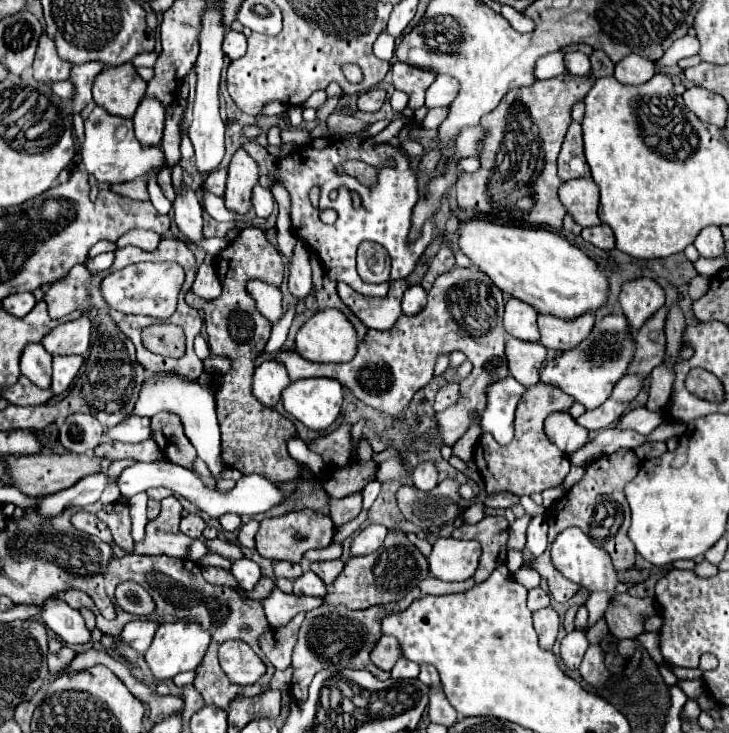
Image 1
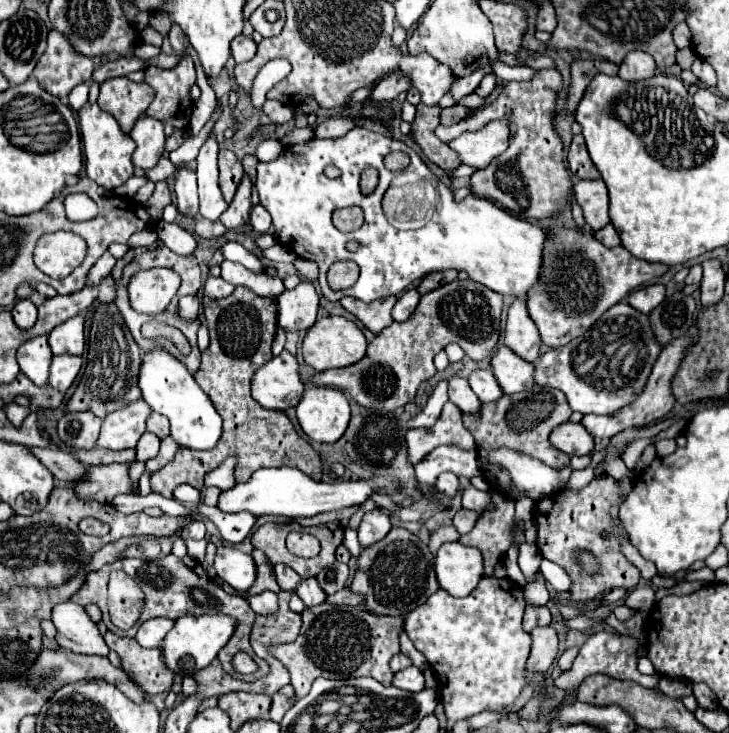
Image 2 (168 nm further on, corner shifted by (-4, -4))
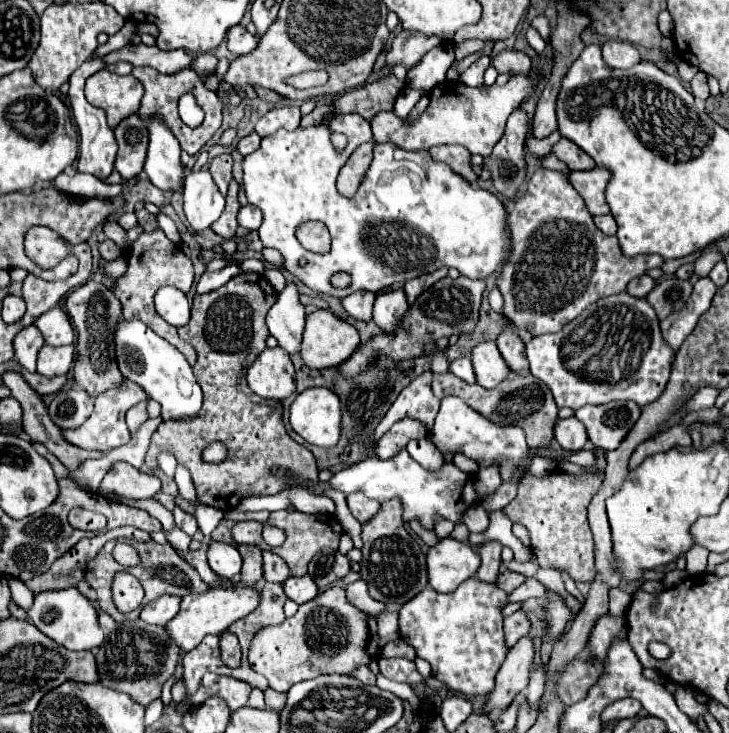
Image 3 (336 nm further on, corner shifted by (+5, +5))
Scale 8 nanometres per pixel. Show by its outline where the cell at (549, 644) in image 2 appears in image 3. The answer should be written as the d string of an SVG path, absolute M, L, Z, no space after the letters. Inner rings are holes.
M524 635L510 649L506 661L502 663L496 675L494 693L490 693L488 703L484 707L486 715L506 709L512 703L514 695L526 689L532 663L534 663L534 641L530 639L530 635Z

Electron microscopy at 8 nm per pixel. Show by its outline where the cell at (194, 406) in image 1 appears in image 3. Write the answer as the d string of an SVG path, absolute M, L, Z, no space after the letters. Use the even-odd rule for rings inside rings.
M124 319L118 325L118 335L114 337L114 343L116 343L116 359L120 373L126 379L138 383L148 393L150 399L162 405L164 421L168 419L184 421L198 417L204 401L202 389L192 375L192 367L184 361L182 353L176 347L158 337L142 321L124 321Z

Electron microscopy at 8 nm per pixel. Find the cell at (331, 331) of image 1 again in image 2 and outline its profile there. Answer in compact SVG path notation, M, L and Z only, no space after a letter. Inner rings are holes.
M343 316L319 318L303 338L303 358L311 368L315 368L315 372L325 372L329 368L345 368L349 364L355 364L365 356L365 348L367 340L363 332L357 328L355 322Z

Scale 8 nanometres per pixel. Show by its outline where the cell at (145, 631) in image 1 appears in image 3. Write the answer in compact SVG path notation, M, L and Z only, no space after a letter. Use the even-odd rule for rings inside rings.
M170 595L160 597L158 601L152 601L142 607L140 619L150 625L166 625L178 613L178 605L180 597L170 597Z

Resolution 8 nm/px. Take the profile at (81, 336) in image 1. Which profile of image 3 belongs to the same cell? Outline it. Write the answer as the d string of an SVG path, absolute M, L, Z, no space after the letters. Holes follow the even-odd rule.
M59 306L38 317L34 325L42 331L48 345L72 345L76 341L69 316Z

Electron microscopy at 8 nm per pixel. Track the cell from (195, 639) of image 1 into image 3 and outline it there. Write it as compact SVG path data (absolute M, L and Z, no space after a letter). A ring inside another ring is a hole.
M234 583L234 585L236 585L234 589L222 589L222 587L210 585L210 591L206 591L206 593L190 593L182 599L178 615L174 619L170 619L166 625L170 639L180 647L182 653L188 653L194 647L198 647L206 635L220 635L234 621L238 621L240 617L246 617L250 611L256 609L258 589L244 587L242 583Z

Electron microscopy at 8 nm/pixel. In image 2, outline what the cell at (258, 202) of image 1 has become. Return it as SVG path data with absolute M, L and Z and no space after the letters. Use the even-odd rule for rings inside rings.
M257 204L257 206L251 210L251 220L249 220L249 224L253 226L253 230L255 230L255 232L265 234L265 232L269 232L271 216L269 216L269 212L267 212L261 204Z

